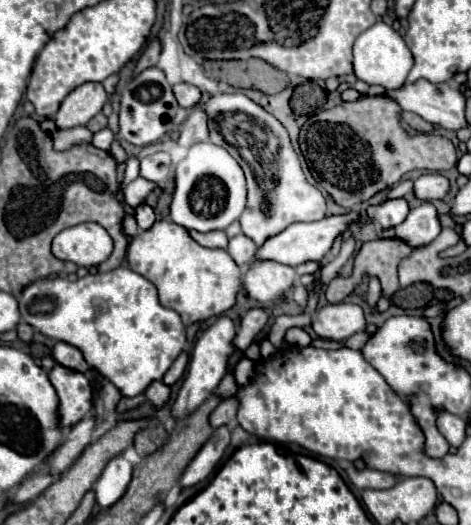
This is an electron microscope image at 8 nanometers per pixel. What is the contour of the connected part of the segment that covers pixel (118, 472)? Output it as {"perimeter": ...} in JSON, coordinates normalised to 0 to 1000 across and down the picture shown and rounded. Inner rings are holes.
{"perimeter":[[[259,867],[242,870],[221,890],[212,912],[200,920],[204,958],[217,970],[234,970],[268,939],[276,912],[280,912],[280,886]]]}

